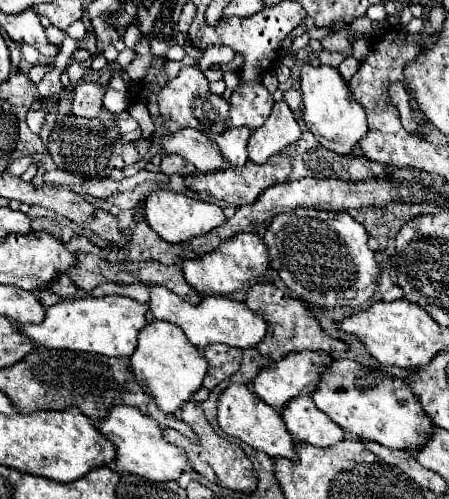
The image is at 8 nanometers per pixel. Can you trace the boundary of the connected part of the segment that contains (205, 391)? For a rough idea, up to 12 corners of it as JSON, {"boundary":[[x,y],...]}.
{"boundary":[[209,345],[201,351],[209,363],[203,385],[193,393],[205,401],[215,385],[241,365],[241,349]]}

